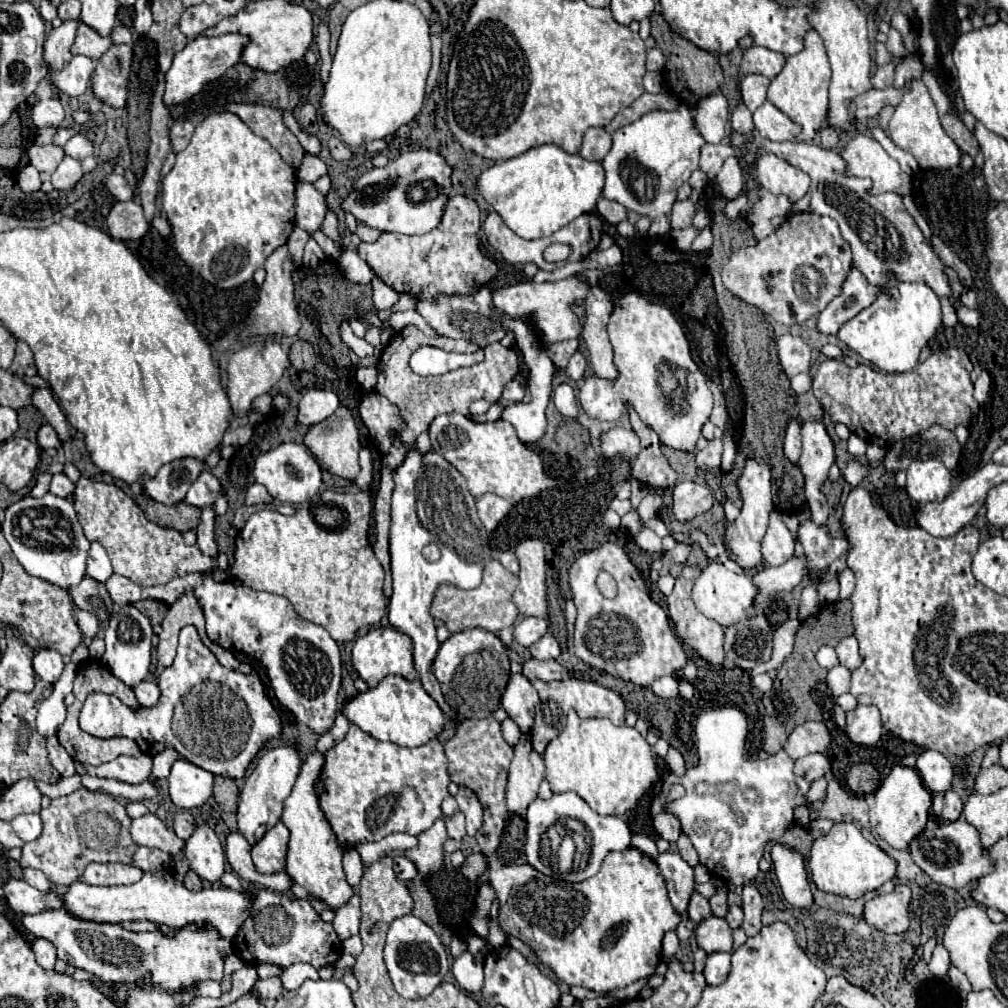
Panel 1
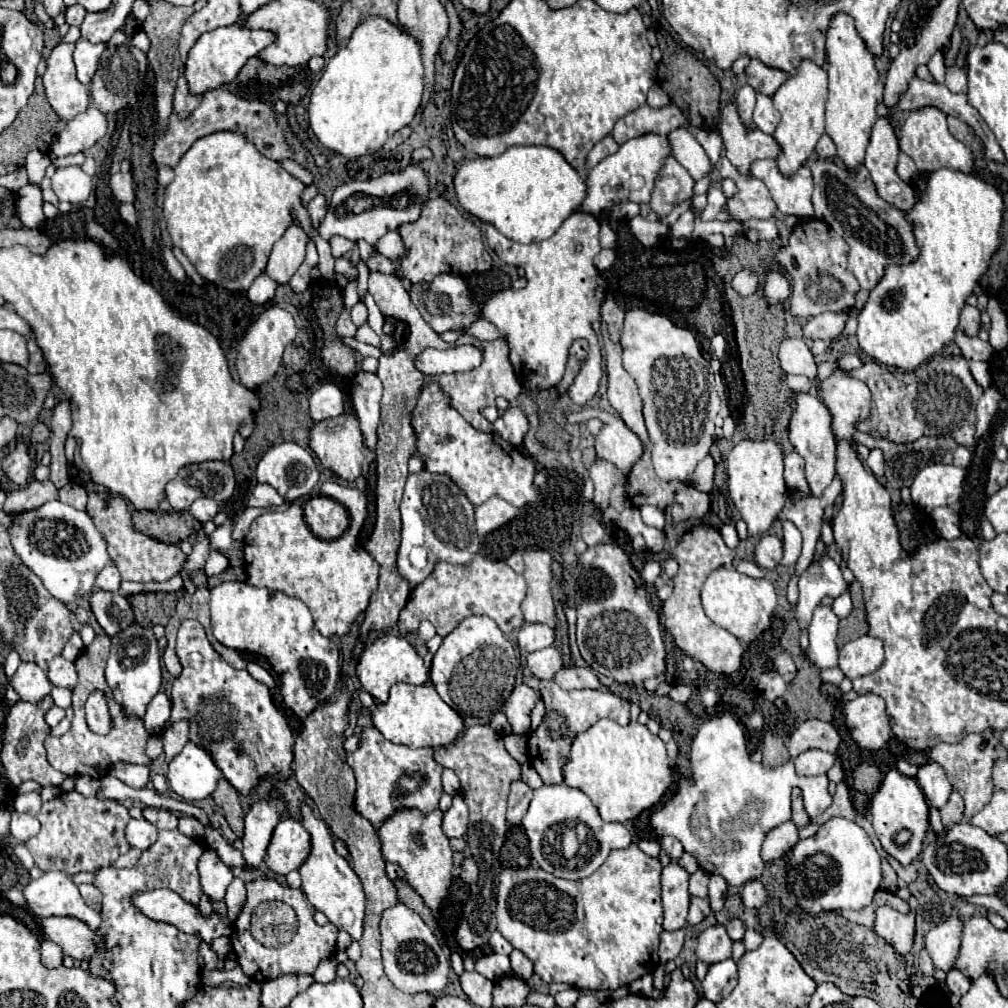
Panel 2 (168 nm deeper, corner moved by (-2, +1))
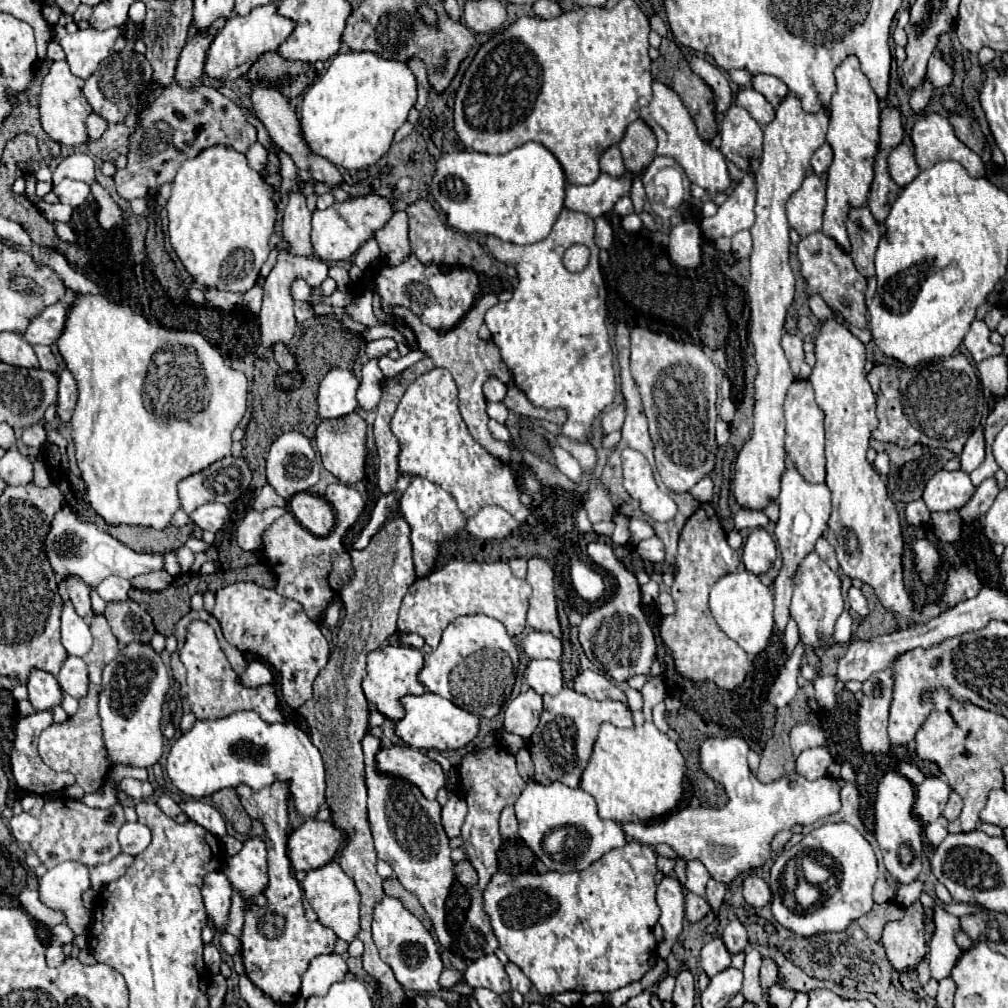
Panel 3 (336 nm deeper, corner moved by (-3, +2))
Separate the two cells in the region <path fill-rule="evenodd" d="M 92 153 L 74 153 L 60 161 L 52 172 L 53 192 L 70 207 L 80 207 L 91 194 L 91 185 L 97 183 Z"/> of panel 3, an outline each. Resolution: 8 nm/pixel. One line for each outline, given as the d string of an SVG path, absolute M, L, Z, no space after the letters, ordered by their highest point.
M74 153L60 161L60 165L52 172L51 185L56 186L64 179L73 179L84 181L87 185L91 186L97 183L95 176L95 162L92 159L92 153Z
M64 179L58 185L53 186L53 192L62 203L79 208L90 196L91 186L84 181Z

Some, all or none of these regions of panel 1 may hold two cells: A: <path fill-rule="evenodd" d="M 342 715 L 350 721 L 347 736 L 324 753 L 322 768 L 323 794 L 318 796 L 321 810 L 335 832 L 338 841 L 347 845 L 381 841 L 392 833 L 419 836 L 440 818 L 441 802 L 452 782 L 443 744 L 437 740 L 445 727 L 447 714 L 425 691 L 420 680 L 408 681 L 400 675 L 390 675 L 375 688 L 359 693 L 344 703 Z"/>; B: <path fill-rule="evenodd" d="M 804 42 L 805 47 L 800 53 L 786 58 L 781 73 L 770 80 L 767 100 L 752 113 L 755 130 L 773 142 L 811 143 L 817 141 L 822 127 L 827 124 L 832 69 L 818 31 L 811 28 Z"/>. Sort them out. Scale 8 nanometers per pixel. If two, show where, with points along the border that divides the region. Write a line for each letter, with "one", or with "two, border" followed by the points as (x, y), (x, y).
A: two, border (350, 724), (356, 724), (378, 740), (401, 746), (418, 746), (431, 738), (436, 738)
B: two, border (767, 100), (784, 112), (799, 127), (799, 132), (794, 137), (794, 140)

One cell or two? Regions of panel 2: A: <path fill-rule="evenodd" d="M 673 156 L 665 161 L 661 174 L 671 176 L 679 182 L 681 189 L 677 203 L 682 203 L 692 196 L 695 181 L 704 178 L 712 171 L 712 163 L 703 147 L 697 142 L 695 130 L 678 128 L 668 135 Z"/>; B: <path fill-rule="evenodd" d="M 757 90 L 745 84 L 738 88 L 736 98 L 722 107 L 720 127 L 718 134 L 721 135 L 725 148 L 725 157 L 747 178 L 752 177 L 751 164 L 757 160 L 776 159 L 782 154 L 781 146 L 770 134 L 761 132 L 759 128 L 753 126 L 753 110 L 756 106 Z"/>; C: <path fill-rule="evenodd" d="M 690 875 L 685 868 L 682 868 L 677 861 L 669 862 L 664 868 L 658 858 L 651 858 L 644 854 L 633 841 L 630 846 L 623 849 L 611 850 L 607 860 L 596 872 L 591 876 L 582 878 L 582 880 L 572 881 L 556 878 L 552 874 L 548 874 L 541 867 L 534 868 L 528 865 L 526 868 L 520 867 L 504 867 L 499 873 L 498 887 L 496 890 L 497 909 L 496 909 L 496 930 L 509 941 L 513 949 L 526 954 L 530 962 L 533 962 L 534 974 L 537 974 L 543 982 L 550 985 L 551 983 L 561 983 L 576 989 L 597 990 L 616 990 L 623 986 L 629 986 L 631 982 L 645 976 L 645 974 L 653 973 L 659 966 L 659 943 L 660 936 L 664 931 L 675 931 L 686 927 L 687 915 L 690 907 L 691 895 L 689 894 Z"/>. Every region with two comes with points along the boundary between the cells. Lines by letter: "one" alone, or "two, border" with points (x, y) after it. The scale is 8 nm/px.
A: two, border (672, 156), (684, 169), (694, 181)
B: two, border (734, 101), (733, 103), (740, 119), (747, 126), (752, 126)
C: two, border (662, 867), (660, 875), (660, 900), (663, 910), (661, 922), (663, 931)

